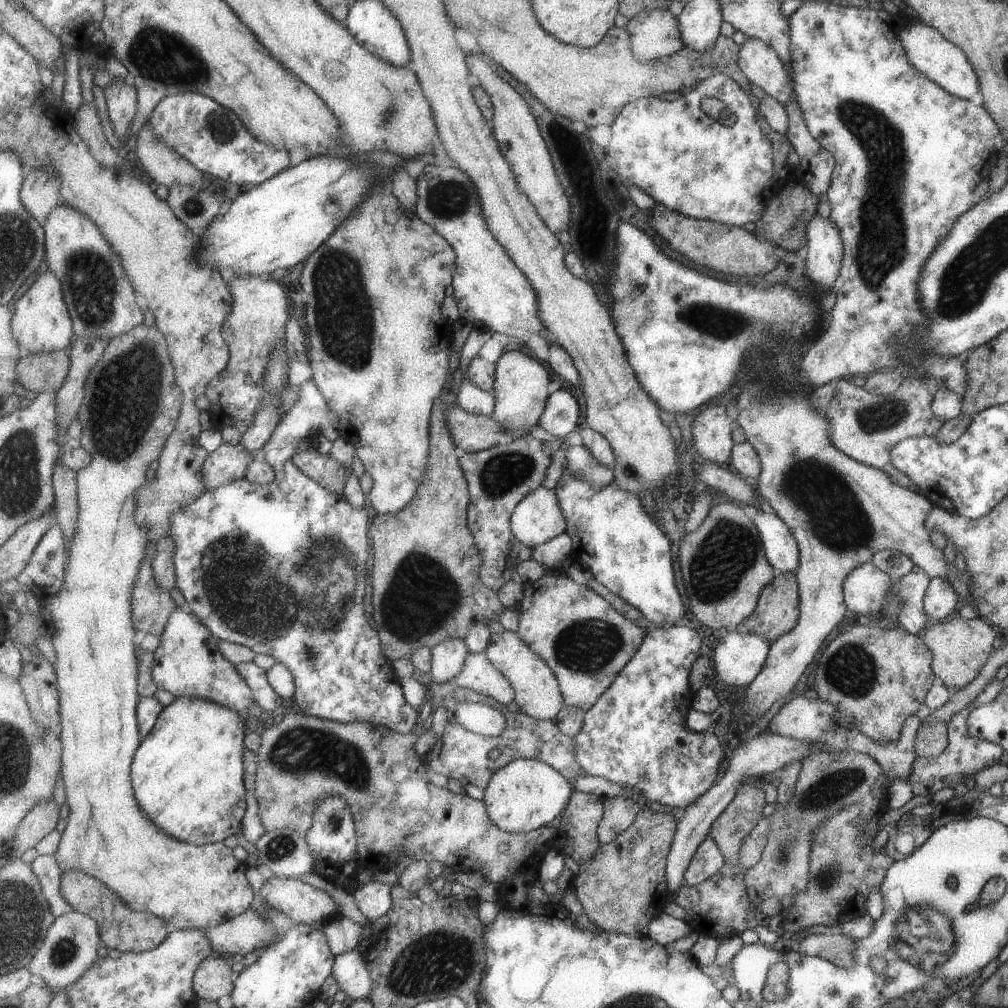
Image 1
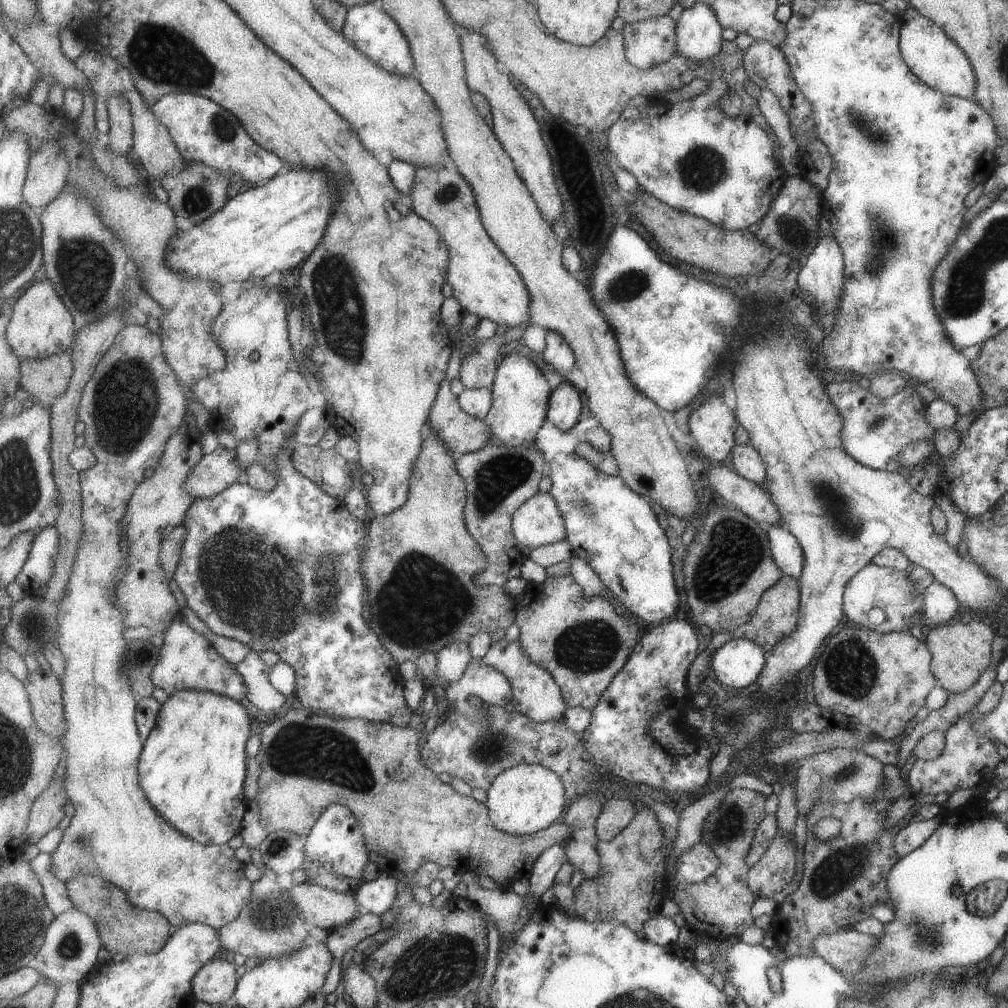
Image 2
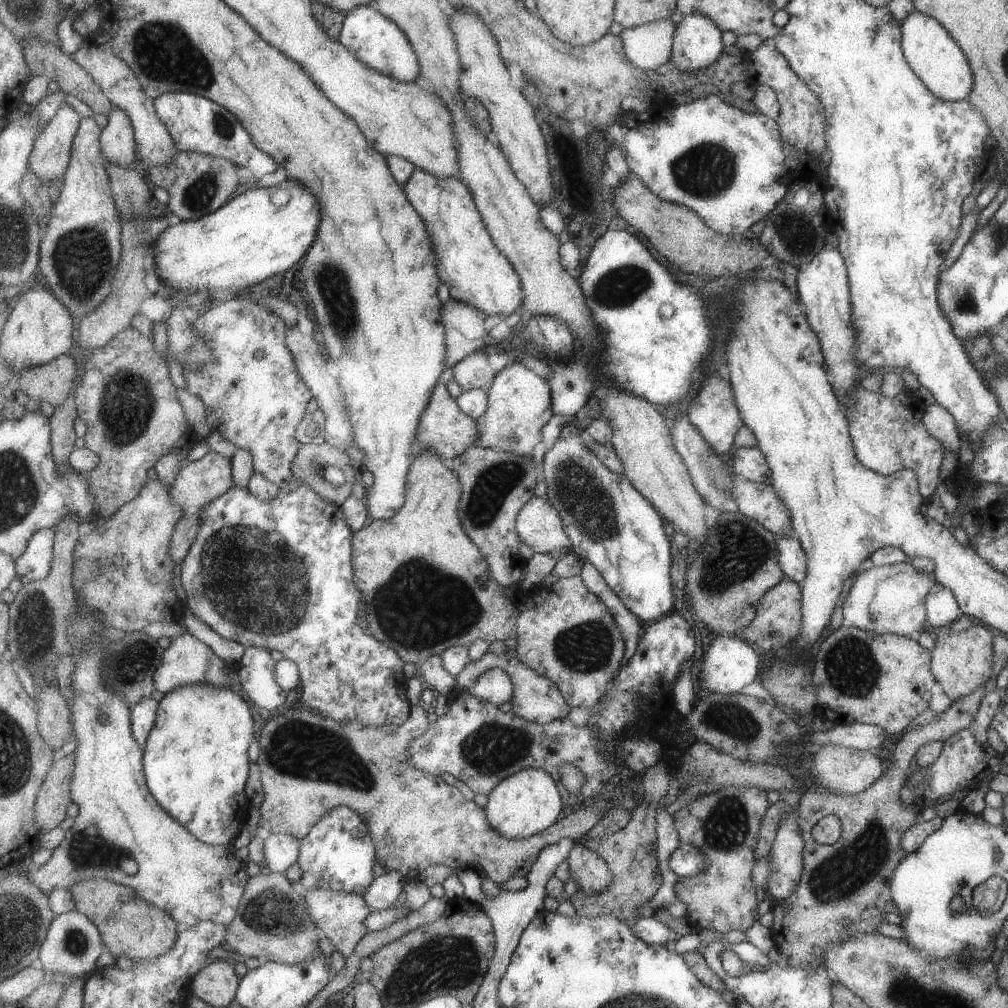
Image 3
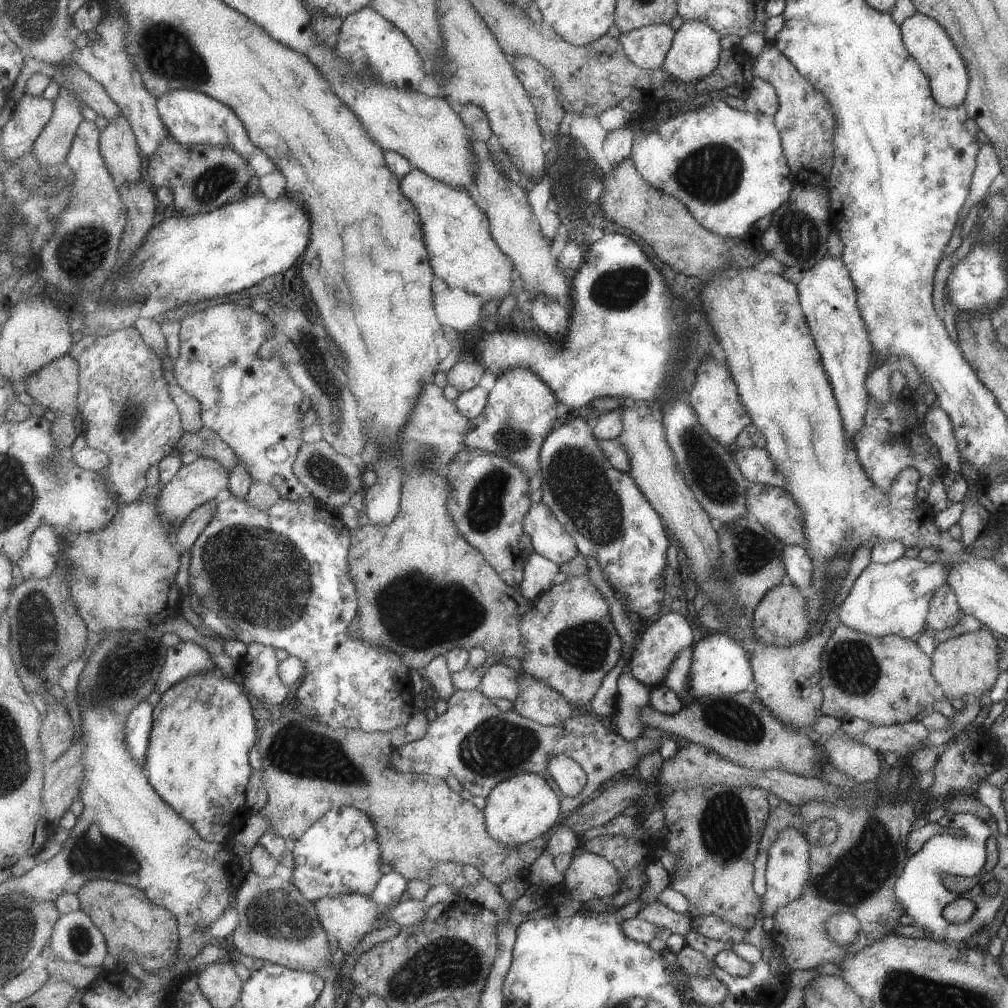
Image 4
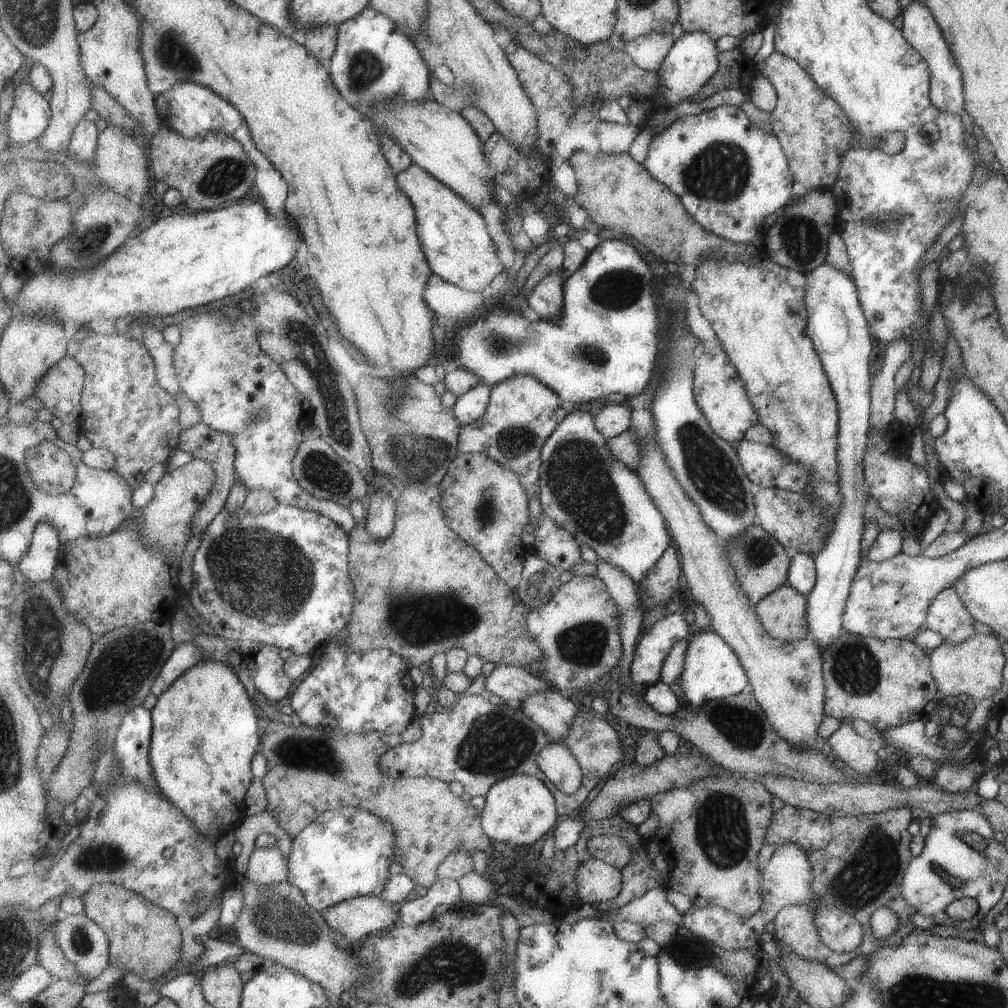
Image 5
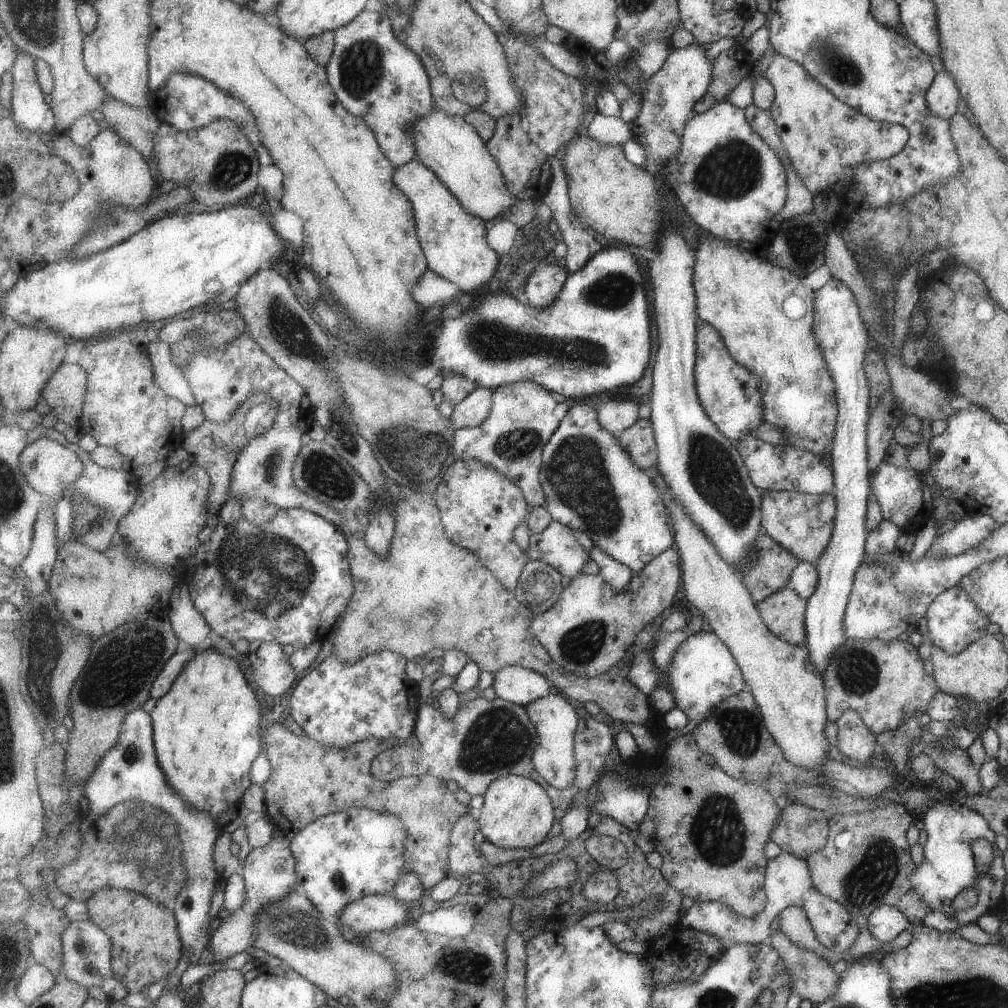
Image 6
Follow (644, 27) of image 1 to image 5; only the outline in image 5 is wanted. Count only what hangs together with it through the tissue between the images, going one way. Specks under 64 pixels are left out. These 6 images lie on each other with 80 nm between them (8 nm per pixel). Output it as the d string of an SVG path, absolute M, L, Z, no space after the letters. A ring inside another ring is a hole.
M655 30L635 40L625 41L624 50L640 68L657 73L663 67L664 60L675 42L669 32Z

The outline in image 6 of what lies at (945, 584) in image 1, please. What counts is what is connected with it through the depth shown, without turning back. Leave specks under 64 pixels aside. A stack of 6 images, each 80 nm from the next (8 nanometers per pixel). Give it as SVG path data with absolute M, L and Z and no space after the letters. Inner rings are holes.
M959 585L949 588L942 595L938 595L926 611L928 637L933 648L943 650L947 654L959 654L967 644L971 644L985 634L987 618L981 614L981 610L969 600L966 592Z

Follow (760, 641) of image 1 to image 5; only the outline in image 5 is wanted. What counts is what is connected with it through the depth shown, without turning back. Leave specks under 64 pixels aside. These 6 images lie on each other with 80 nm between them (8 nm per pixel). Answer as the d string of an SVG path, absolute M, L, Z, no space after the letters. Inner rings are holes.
M704 630L690 640L687 660L685 660L685 672L681 676L679 691L686 705L691 710L703 708L709 700L720 700L732 695L737 695L750 684L750 677L743 667L735 650L727 643L727 640L716 631Z

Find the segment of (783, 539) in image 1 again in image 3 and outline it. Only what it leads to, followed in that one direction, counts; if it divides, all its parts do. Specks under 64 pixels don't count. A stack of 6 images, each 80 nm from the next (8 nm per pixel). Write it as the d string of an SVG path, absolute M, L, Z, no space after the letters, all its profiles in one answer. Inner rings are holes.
M777 536L778 563L788 579L801 584L806 575L806 554L797 539Z

